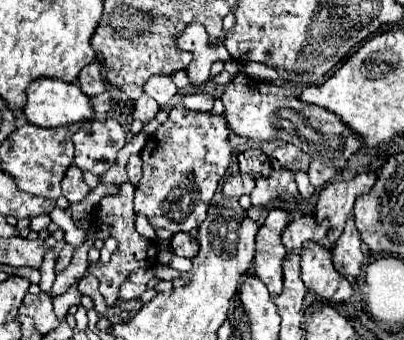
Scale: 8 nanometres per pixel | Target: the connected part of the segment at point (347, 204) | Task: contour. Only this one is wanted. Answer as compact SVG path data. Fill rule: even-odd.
M359 173L349 181L333 181L329 185L325 185L319 193L319 201L315 207L315 217L317 221L329 219L329 241L331 245L335 245L339 233L343 233L345 221L351 217L353 213L353 203L357 195L369 193L369 189L373 187L377 175L375 173Z

